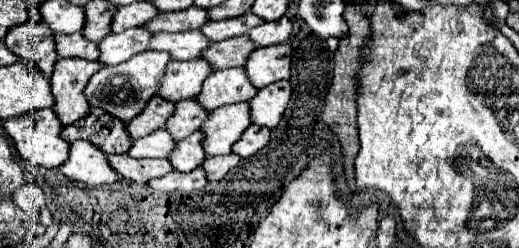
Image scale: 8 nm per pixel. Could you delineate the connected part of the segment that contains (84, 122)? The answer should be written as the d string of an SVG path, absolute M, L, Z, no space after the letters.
M91 108L85 118L65 126L61 136L67 142L89 140L95 146L99 146L105 154L127 154L131 150L133 140L125 130L127 128L121 120L107 116L107 112L99 108Z

